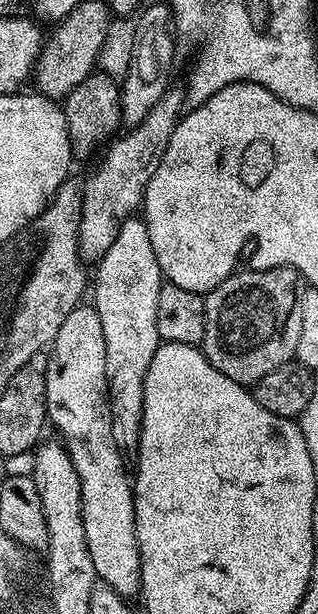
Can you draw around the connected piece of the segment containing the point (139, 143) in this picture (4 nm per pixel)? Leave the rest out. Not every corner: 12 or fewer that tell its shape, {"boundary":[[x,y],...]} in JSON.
{"boundary":[[172,87],[116,136],[83,185],[79,252],[98,262],[185,109]]}

